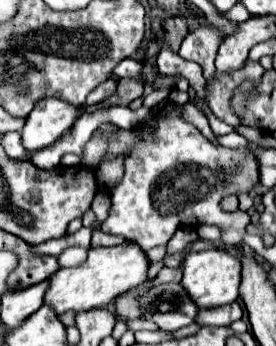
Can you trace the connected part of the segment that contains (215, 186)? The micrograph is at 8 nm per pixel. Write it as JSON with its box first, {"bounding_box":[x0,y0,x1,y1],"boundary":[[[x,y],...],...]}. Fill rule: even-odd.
{"bounding_box":[101,107,257,249],"boundary":[[[179,107],[159,117],[149,133],[119,129],[117,133],[105,133],[105,137],[107,153],[101,161],[123,157],[125,173],[111,189],[111,209],[109,217],[101,223],[101,231],[129,237],[141,249],[151,249],[169,243],[179,227],[209,223],[223,227],[229,247],[241,243],[249,217],[245,213],[225,213],[219,201],[223,195],[251,191],[257,183],[257,163],[249,151],[243,153],[211,145],[195,125],[183,119]]]}

